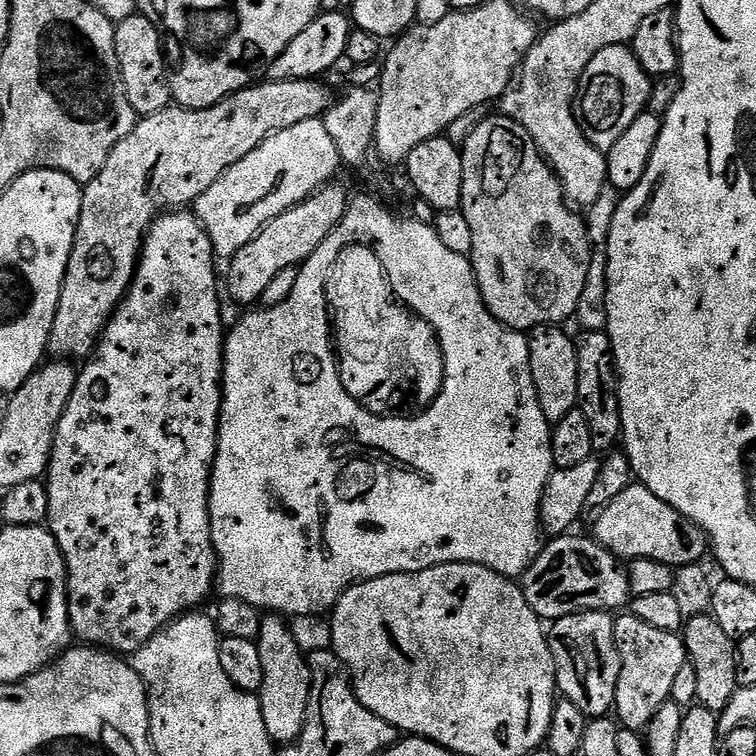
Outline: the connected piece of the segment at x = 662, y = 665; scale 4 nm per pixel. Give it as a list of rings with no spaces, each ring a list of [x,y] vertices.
[[[631,614],[619,616],[614,620],[614,638],[620,655],[614,716],[623,727],[643,733],[654,714],[658,714],[661,706],[671,701],[674,678],[678,670],[682,670],[682,666],[688,663],[688,652],[684,649],[683,635],[658,630]]]

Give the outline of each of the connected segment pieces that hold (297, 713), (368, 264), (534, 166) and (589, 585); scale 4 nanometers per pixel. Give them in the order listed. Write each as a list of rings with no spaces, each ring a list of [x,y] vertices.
[[[268,614],[260,621],[260,635],[256,640],[258,654],[262,654],[262,690],[259,692],[262,706],[262,722],[277,745],[294,744],[304,729],[308,713],[312,675],[308,656],[298,646],[287,619]]]
[[[354,244],[341,251],[341,256],[337,260],[336,269],[333,270],[333,276],[329,280],[328,306],[330,309],[331,319],[334,321],[334,348],[338,353],[338,367],[340,370],[340,381],[346,390],[346,394],[350,394],[350,398],[357,400],[367,412],[374,413],[375,416],[387,417],[388,412],[395,406],[399,400],[408,399],[412,404],[420,404],[419,406],[427,406],[434,403],[436,395],[440,393],[444,386],[444,377],[446,375],[446,357],[440,349],[440,341],[436,339],[436,331],[432,329],[431,324],[421,320],[419,316],[413,314],[409,309],[405,308],[399,300],[396,299],[396,293],[392,284],[388,281],[388,272],[382,266],[380,256],[373,248],[367,248],[365,244]]]
[[[495,114],[488,116],[481,124],[476,124],[472,128],[472,133],[465,140],[462,140],[462,151],[464,153],[464,169],[462,170],[462,202],[460,212],[464,220],[468,223],[468,232],[472,235],[472,252],[470,259],[472,269],[476,275],[476,285],[480,287],[480,293],[484,299],[484,304],[490,310],[490,314],[498,322],[502,322],[507,328],[517,332],[527,333],[533,328],[543,328],[545,324],[563,325],[563,320],[572,320],[576,314],[579,298],[582,290],[586,287],[587,275],[590,274],[590,262],[592,261],[592,243],[588,237],[588,226],[585,217],[570,203],[564,195],[562,182],[556,177],[552,167],[549,166],[534,138],[518,122],[514,122],[509,116]]]
[[[565,534],[549,539],[541,547],[527,572],[522,587],[530,610],[544,622],[555,622],[575,612],[615,613],[629,603],[628,573],[625,565],[595,539]]]

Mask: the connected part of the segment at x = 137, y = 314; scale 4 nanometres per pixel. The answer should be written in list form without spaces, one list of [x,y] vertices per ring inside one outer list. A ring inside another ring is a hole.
[[[168,210],[157,216],[156,221],[148,227],[148,234],[144,238],[144,246],[140,249],[140,262],[136,266],[136,276],[132,284],[128,287],[128,295],[124,297],[119,308],[112,313],[111,320],[104,328],[104,335],[100,337],[96,351],[92,353],[85,368],[79,369],[74,394],[70,394],[70,402],[66,402],[66,410],[58,422],[58,430],[54,438],[52,447],[52,457],[48,463],[46,473],[46,483],[48,485],[48,497],[50,506],[48,507],[48,519],[46,527],[52,533],[52,537],[58,542],[58,546],[64,555],[64,565],[68,568],[68,613],[72,623],[72,631],[77,641],[93,648],[103,648],[109,652],[117,654],[131,654],[138,651],[154,634],[158,634],[167,624],[171,624],[177,616],[185,615],[189,610],[196,610],[201,607],[200,603],[214,592],[214,585],[218,580],[218,565],[216,563],[216,551],[212,541],[212,519],[210,518],[210,486],[212,485],[212,467],[216,461],[216,451],[218,450],[218,438],[220,437],[220,407],[224,401],[224,343],[226,337],[226,326],[220,317],[220,292],[216,289],[216,263],[218,257],[212,250],[212,243],[206,234],[206,230],[200,224],[200,219],[196,217],[192,210]]]

